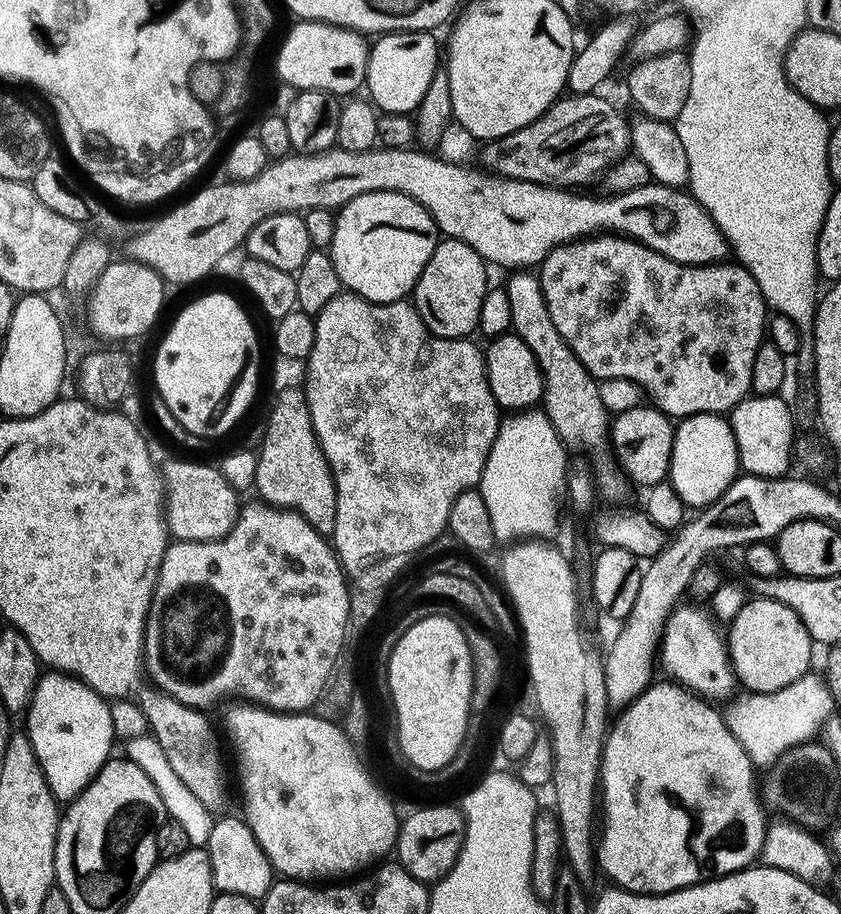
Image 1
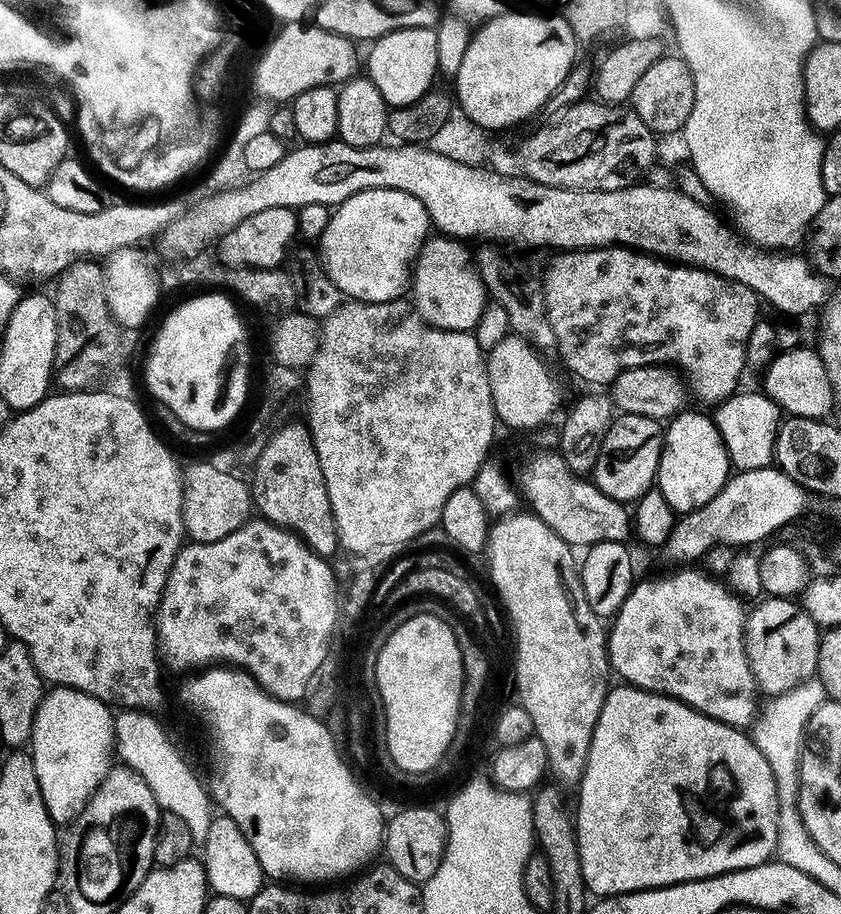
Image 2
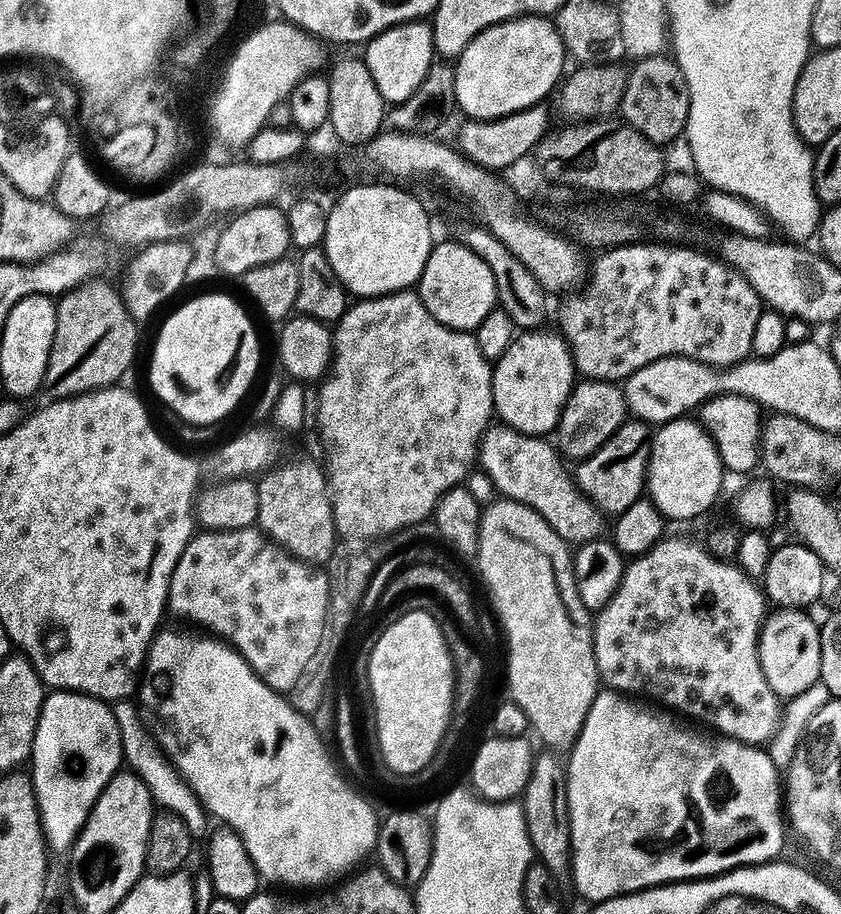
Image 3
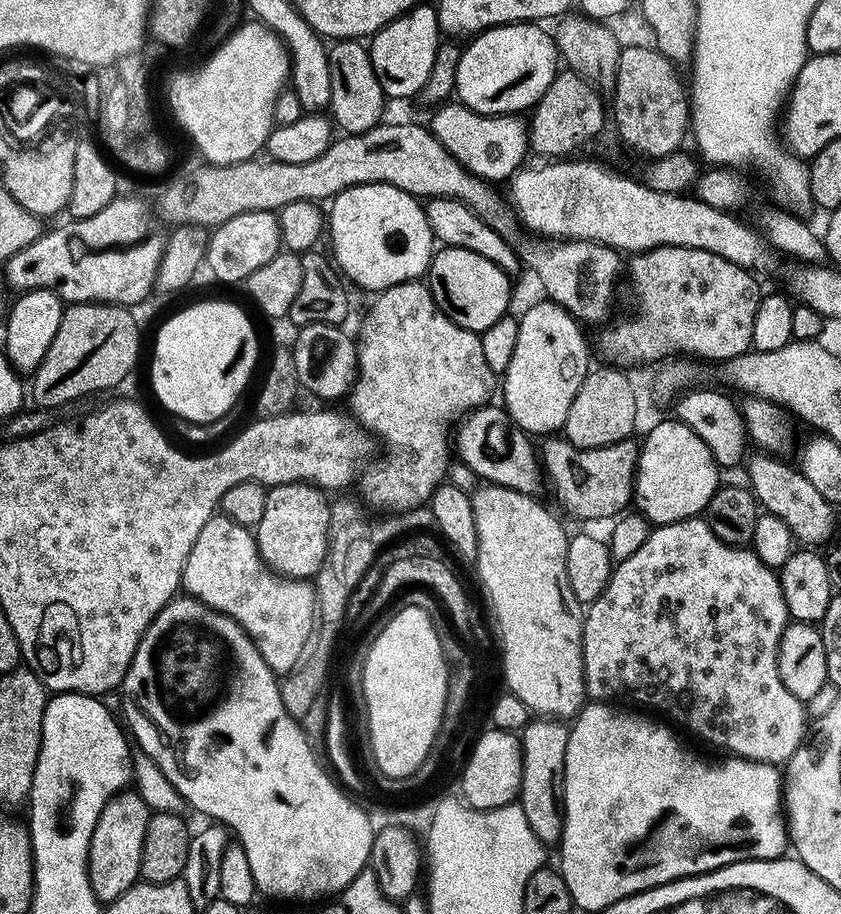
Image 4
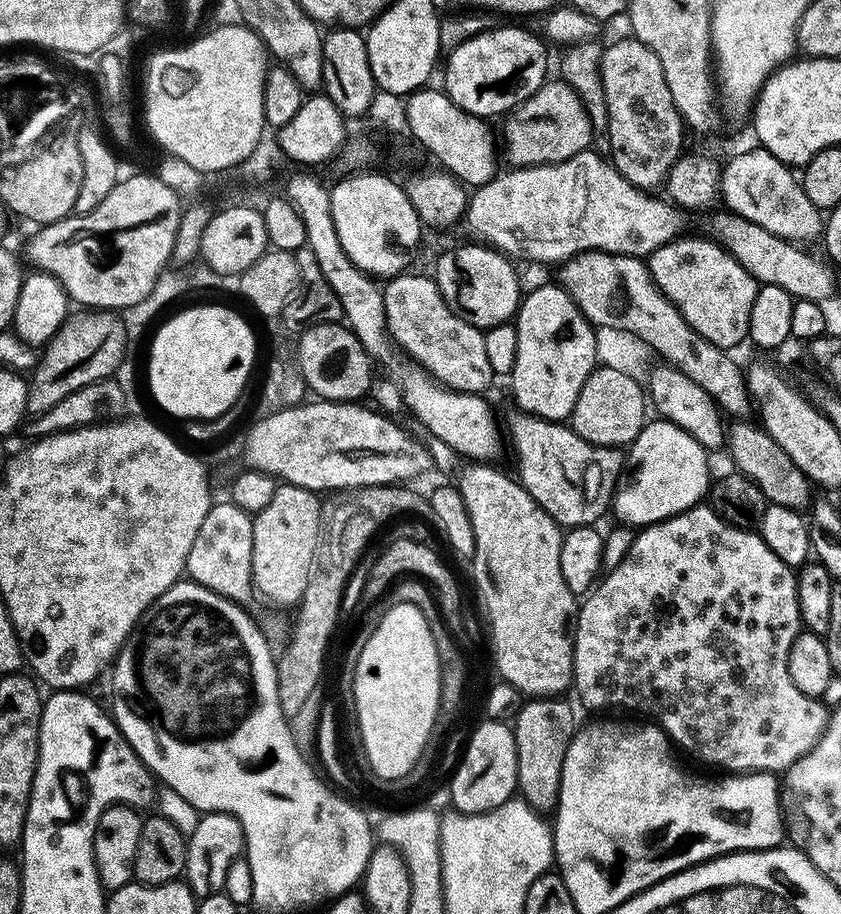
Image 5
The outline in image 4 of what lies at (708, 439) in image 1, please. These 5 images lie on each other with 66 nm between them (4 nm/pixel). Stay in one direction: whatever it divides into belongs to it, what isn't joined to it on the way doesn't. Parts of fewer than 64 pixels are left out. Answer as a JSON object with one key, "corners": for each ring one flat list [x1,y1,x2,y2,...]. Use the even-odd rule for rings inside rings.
{"corners":[[669,418,654,425,640,444,634,485,635,507,641,516,656,526,699,517,721,483,719,474,716,460,706,442,702,442,694,430,679,420]]}

